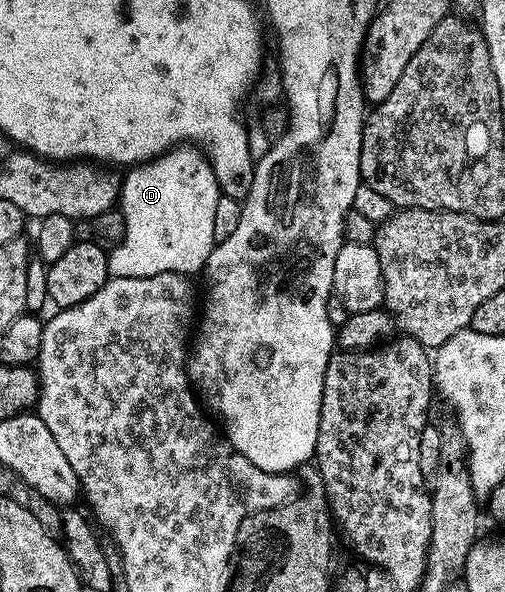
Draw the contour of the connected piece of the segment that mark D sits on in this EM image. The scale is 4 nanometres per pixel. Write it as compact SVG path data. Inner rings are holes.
M182 144L174 149L162 154L160 158L155 158L151 162L142 162L130 169L126 178L121 182L121 193L119 195L119 209L125 215L125 235L120 242L116 243L108 251L109 256L109 273L114 278L146 278L156 274L184 274L193 276L193 273L204 271L205 262L211 256L215 245L215 204L223 196L223 188L215 180L215 172L211 168L208 158L200 149L194 148L189 144Z

